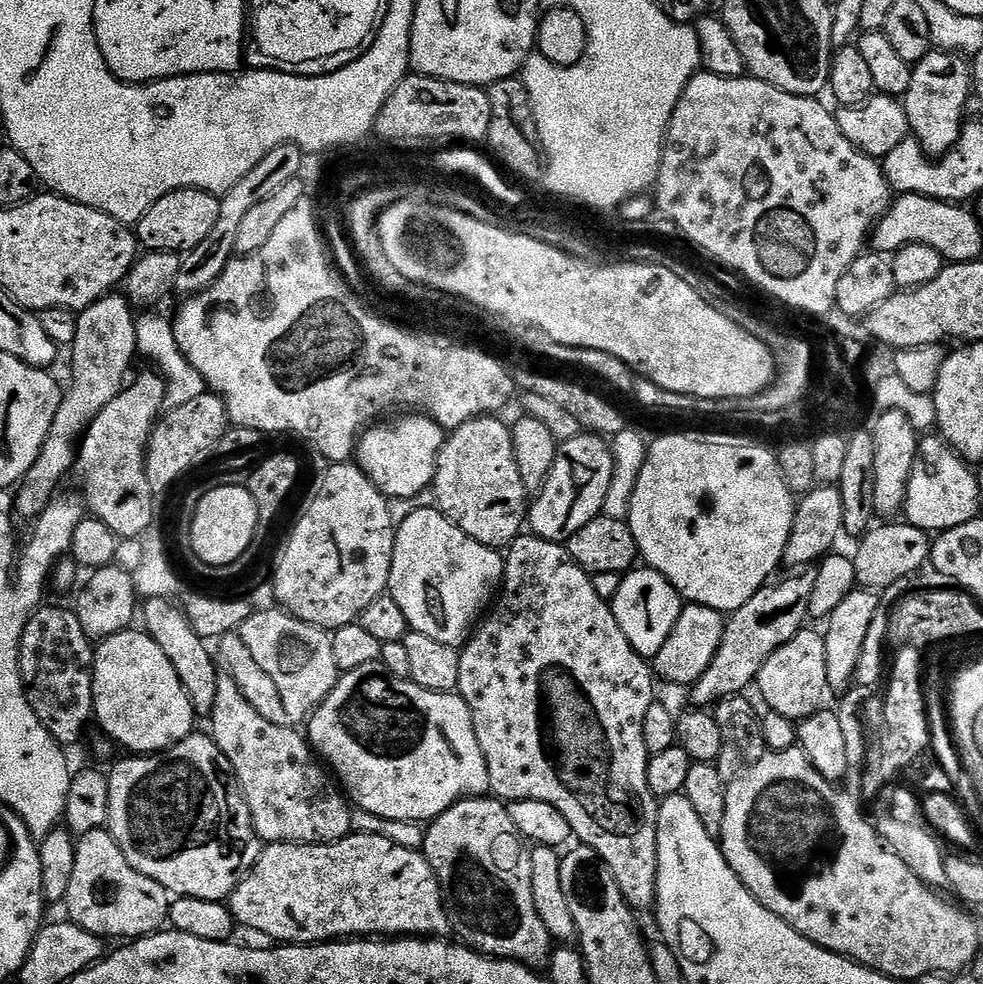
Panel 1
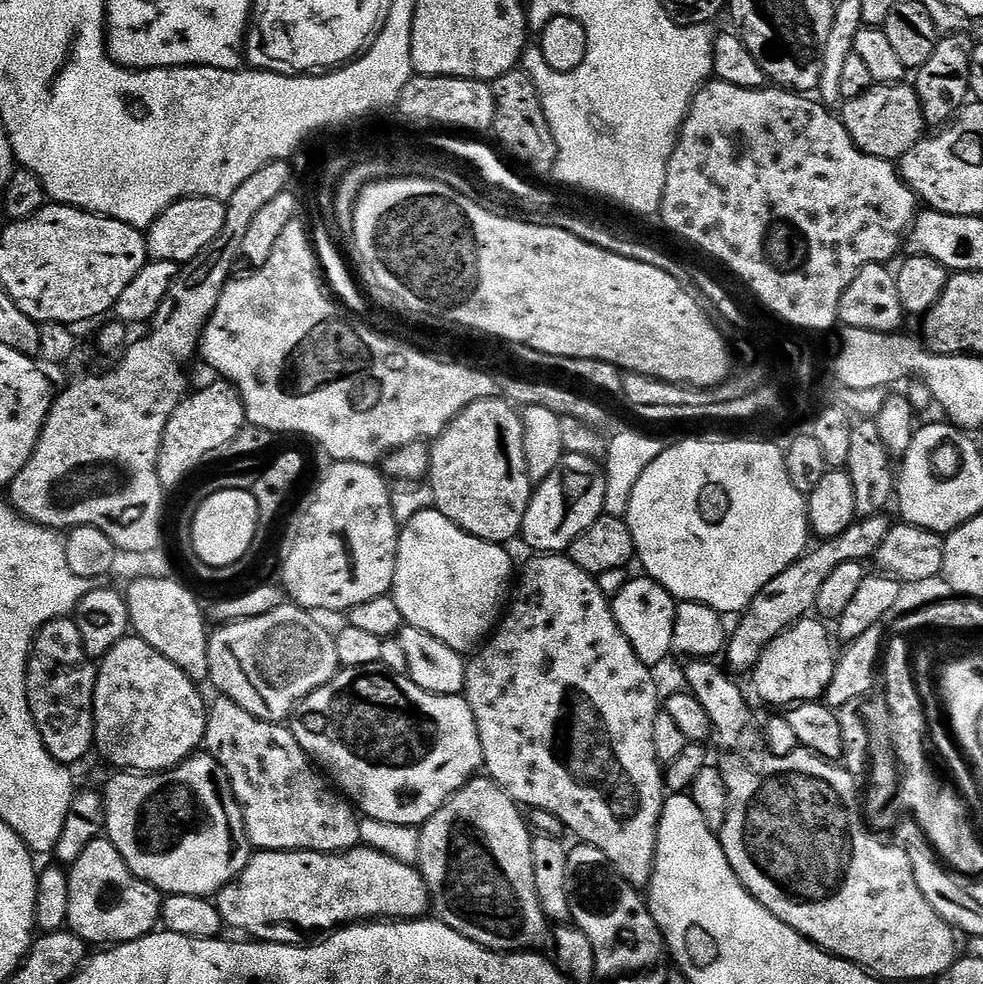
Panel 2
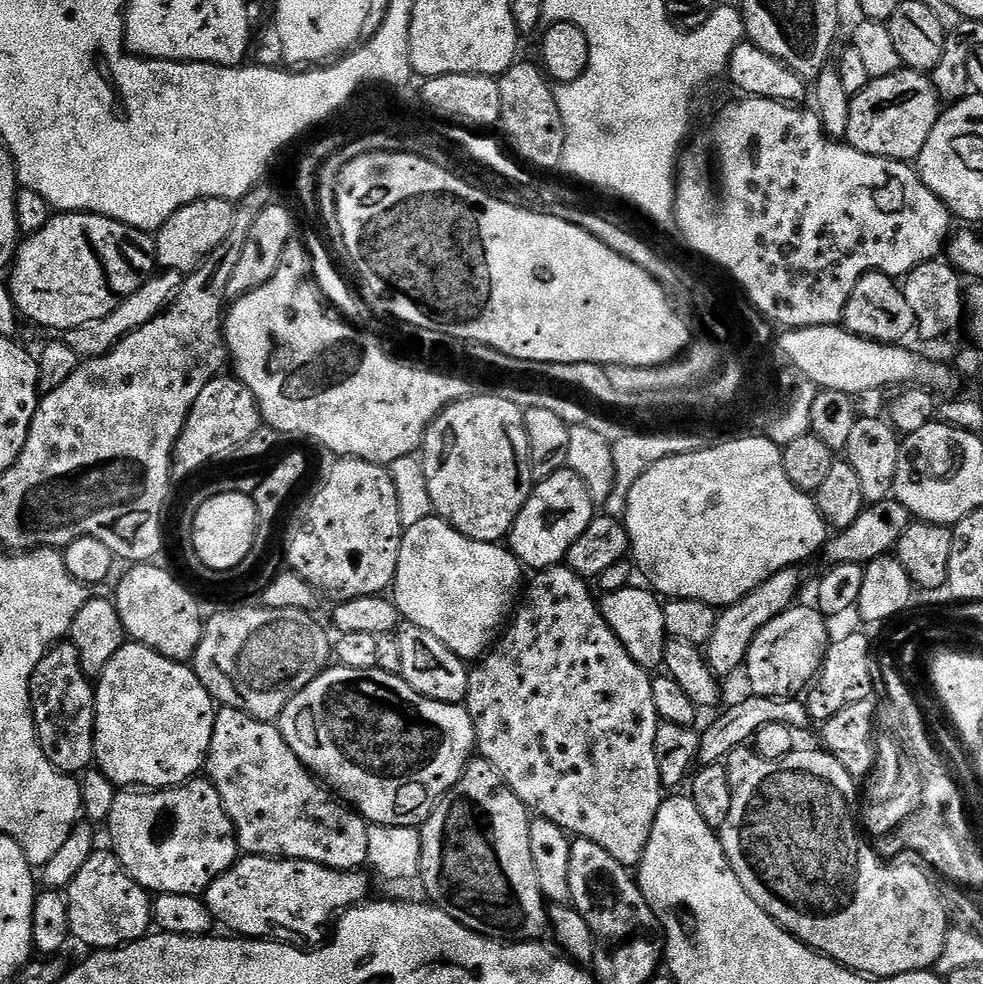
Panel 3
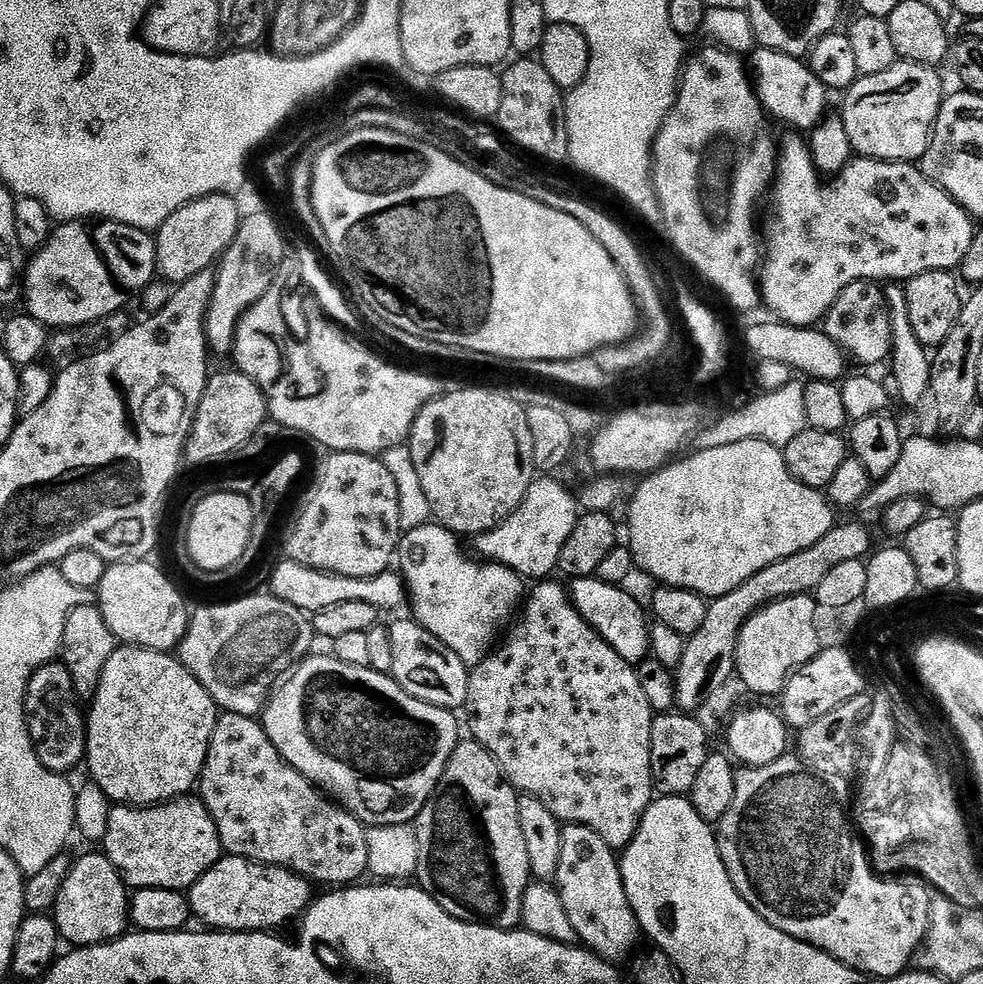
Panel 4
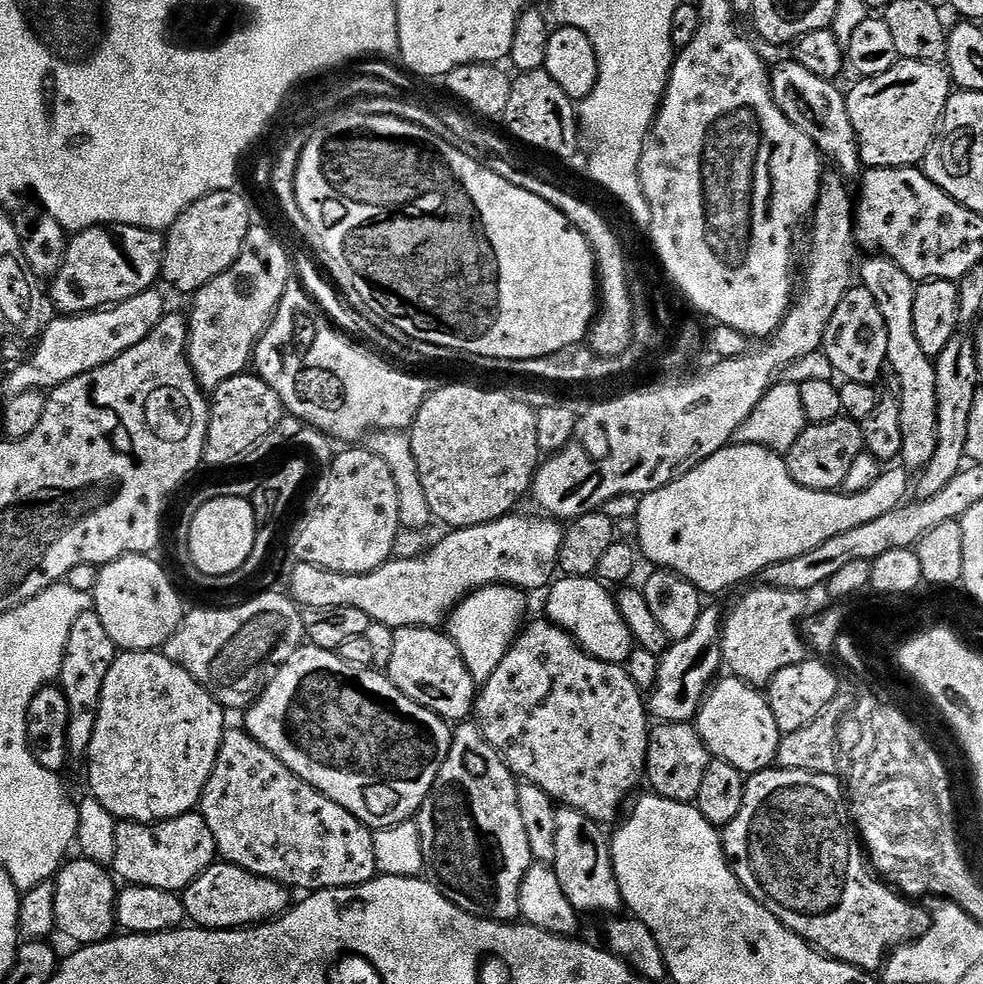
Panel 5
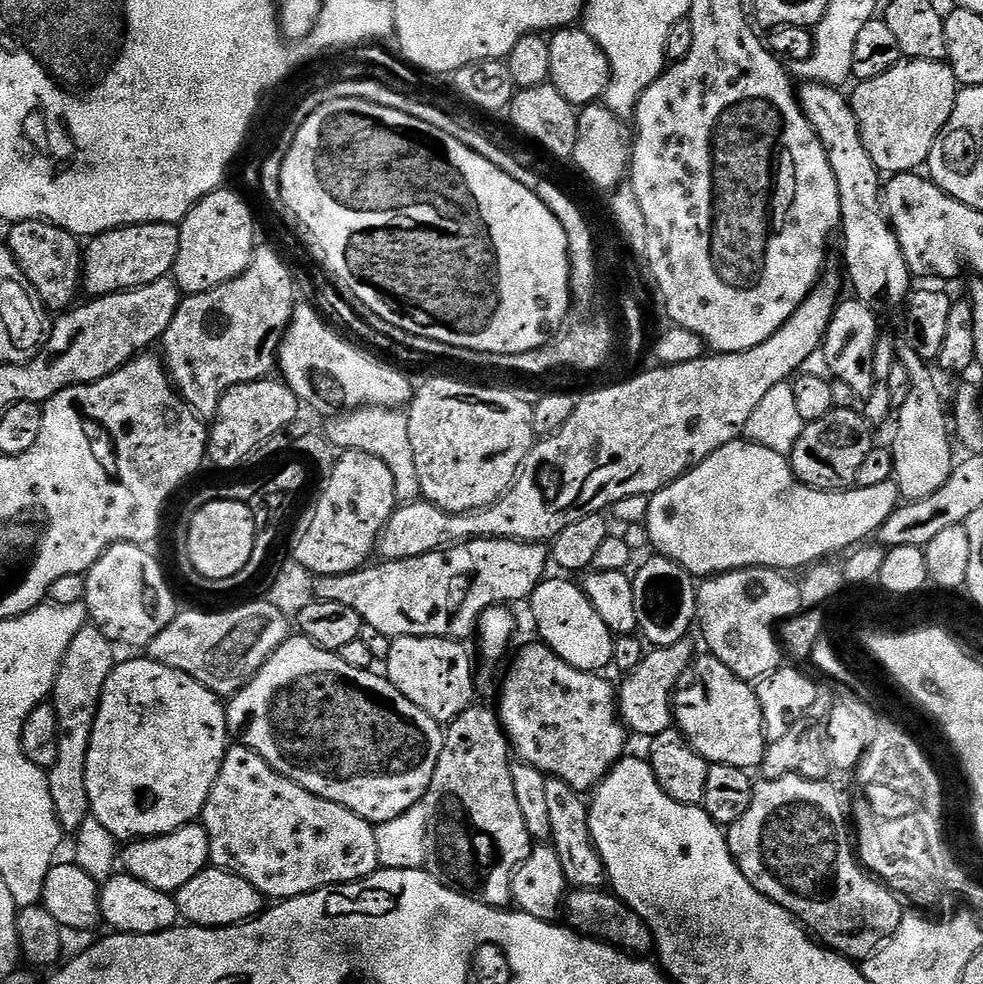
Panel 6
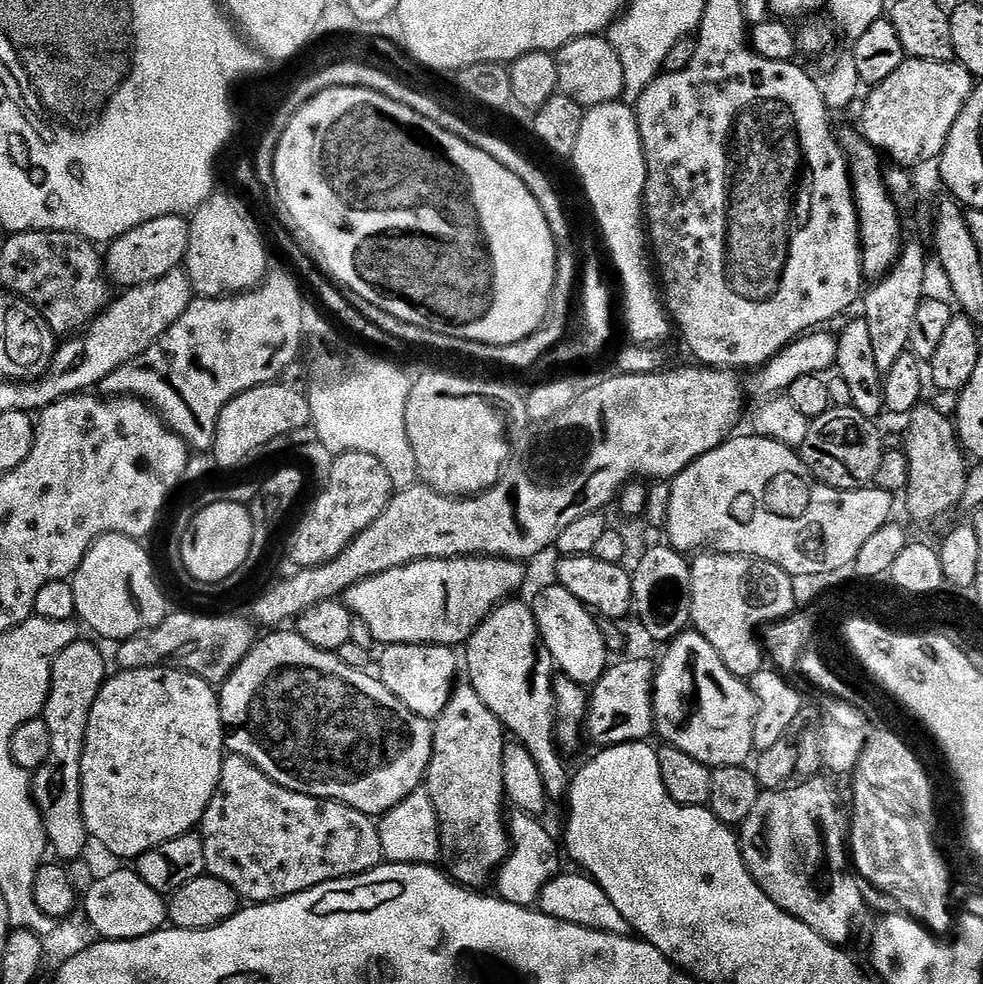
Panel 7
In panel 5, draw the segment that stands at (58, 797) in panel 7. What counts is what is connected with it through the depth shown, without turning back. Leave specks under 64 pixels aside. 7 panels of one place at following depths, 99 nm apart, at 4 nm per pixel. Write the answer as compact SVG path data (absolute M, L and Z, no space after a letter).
M94 610L78 614L74 626L70 629L70 639L66 641L66 654L62 658L62 670L58 677L58 686L66 694L66 706L70 708L68 754L73 761L83 761L87 757L90 738L94 738L94 726L98 722L102 682L106 682L106 674L110 674L110 666L117 655L117 646L110 634L106 634L102 618L98 618Z

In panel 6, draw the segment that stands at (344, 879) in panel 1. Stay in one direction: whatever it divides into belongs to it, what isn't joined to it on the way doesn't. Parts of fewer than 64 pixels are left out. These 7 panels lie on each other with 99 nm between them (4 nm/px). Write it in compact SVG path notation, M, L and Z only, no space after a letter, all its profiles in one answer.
M211 866L190 878L190 882L174 894L174 899L177 913L183 919L185 916L189 925L198 928L229 928L231 924L243 924L245 920L259 916L266 908L266 897L254 890L246 878Z

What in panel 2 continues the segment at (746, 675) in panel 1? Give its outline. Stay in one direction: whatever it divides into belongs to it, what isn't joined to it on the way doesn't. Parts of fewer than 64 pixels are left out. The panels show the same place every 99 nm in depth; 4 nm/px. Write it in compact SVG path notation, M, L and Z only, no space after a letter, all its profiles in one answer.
M881 514L879 516L861 517L855 523L851 524L847 530L842 534L836 535L830 540L821 541L803 554L794 564L790 565L782 572L773 582L767 584L755 596L754 602L746 608L743 614L739 617L740 622L737 624L733 634L729 635L724 648L724 658L727 658L729 664L736 670L751 671L755 667L757 661L760 660L766 645L769 644L778 634L791 628L797 621L805 619L816 607L818 591L821 590L823 582L830 576L831 571L835 570L837 566L842 565L843 562L848 561L867 561L866 558L871 559L875 557L878 546L882 544L882 539L886 538L886 534L891 528L891 521L887 520L887 515Z

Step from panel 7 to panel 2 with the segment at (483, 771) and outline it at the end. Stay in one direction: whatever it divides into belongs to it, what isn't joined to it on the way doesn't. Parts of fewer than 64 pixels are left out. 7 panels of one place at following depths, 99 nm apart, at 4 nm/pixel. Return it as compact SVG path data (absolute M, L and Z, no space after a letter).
M473 778L468 783L462 785L420 828L420 859L418 867L428 887L431 911L446 926L458 930L458 934L462 934L466 938L473 940L474 943L480 944L484 948L490 948L494 952L535 952L547 949L550 944L550 928L548 932L550 921L547 914L542 910L542 902L538 902L538 894L534 890L533 833L531 831L528 832L528 824L524 821L523 814L525 815L521 805L512 800L510 794L502 791L493 780Z

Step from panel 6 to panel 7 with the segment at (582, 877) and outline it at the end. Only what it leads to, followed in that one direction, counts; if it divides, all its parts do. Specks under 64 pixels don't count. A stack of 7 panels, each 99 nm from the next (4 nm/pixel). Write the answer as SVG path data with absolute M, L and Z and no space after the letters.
M509 598L499 604L495 610L481 622L471 638L466 642L468 653L462 656L462 660L468 663L467 683L478 690L482 702L494 710L494 714L500 719L501 724L509 733L512 732L517 741L524 745L526 750L538 762L538 770L542 774L542 783L546 785L546 794L549 801L563 801L568 795L570 787L570 768L564 765L562 749L556 739L556 689L554 687L554 665L548 647L540 638L536 615L532 612L531 603L520 598Z

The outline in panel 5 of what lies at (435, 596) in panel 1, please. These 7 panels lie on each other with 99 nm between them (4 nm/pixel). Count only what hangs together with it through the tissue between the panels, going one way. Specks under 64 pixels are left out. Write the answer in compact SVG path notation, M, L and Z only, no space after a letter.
M491 584L464 597L448 617L446 635L454 642L454 646L458 646L458 654L462 654L462 662L466 662L466 670L470 670L477 685L485 684L490 674L498 670L502 658L506 658L509 648L520 635L525 623L524 615L528 612L528 596L529 593L523 588L514 588L510 584Z

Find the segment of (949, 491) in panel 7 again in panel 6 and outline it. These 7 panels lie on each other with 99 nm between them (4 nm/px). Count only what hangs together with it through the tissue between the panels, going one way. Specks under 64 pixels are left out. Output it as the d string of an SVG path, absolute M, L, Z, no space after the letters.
M904 342L898 348L898 363L906 366L906 374L910 374L910 394L906 394L906 402L902 402L895 413L896 437L890 441L890 447L894 458L894 483L898 486L901 497L911 502L930 498L930 494L938 494L938 490L946 486L954 467L954 436L950 431L946 396L944 400L939 386L936 385L937 373L928 369L931 368L929 361L922 359L913 350L911 343Z

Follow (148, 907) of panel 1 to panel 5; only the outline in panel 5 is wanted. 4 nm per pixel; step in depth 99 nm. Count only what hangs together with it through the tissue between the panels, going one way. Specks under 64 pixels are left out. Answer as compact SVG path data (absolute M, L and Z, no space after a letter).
M85 858L77 859L69 859L54 877L56 926L63 933L70 934L80 946L97 944L109 939L118 928L116 922L117 881L105 865L96 864Z

